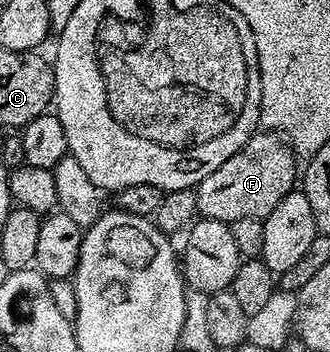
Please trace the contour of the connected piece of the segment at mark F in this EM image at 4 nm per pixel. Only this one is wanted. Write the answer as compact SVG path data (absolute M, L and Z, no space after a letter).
M267 129L257 130L255 135L248 138L246 145L242 145L242 149L238 149L238 153L230 157L230 161L222 161L222 165L218 165L218 169L214 169L210 177L196 184L194 190L197 212L203 218L229 225L236 225L239 219L264 220L272 212L274 205L278 205L278 201L282 201L282 197L286 197L297 186L298 163L296 167L296 162L298 162L298 156L283 135Z

